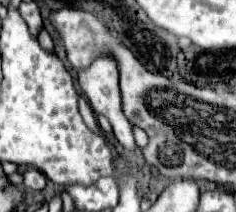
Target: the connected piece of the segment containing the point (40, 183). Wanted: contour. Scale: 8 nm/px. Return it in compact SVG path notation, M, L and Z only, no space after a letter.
M27 168L23 178L25 178L23 182L25 188L31 188L31 190L43 190L47 184L47 178L41 172L37 172L37 168Z

